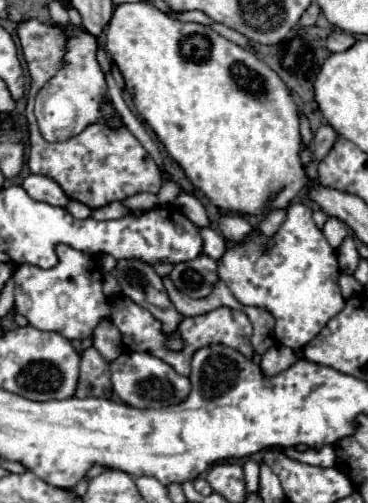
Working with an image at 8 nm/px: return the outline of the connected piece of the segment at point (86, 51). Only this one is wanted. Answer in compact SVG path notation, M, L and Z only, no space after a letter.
M76 29L74 33L68 33L68 31L64 31L66 35L68 35L68 43L66 43L66 55L64 55L64 67L40 89L40 93L36 95L36 105L34 105L34 113L36 113L36 119L38 119L38 127L40 127L40 133L42 133L42 137L46 139L46 141L66 141L66 139L70 139L70 137L74 137L74 135L78 135L84 127L88 127L90 123L94 123L94 121L100 121L102 119L102 115L100 115L100 101L102 99L106 99L106 79L104 79L104 73L102 73L102 69L100 69L100 65L98 65L98 61L96 61L96 47L98 47L98 43L96 43L96 37L94 35L88 35L86 31L80 31L80 29Z

